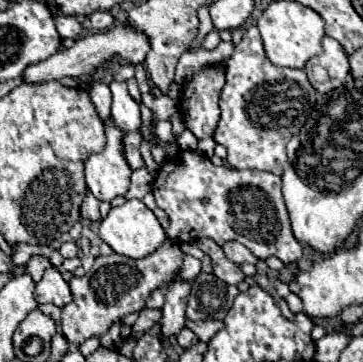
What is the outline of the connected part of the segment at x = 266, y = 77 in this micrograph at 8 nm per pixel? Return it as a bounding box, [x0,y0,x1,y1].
[214,24,316,176]

